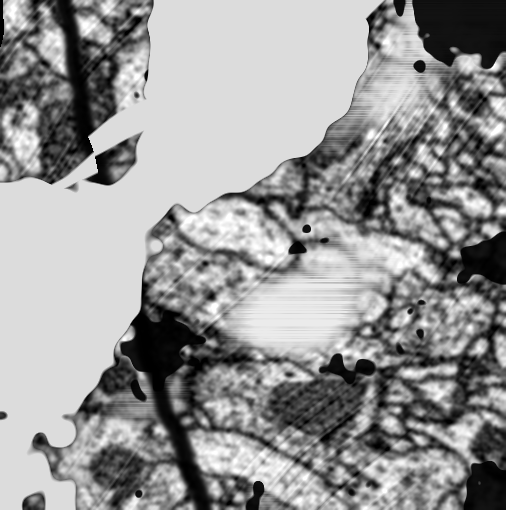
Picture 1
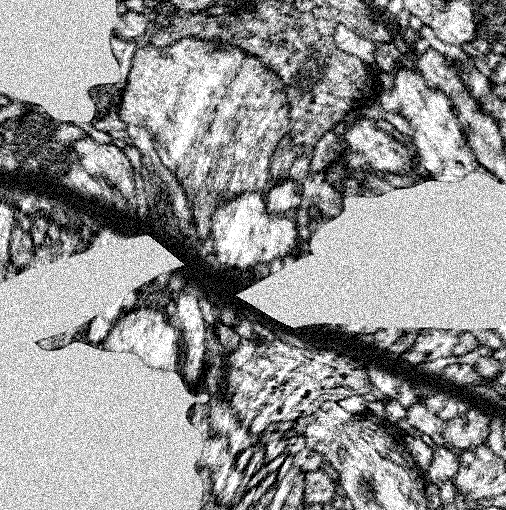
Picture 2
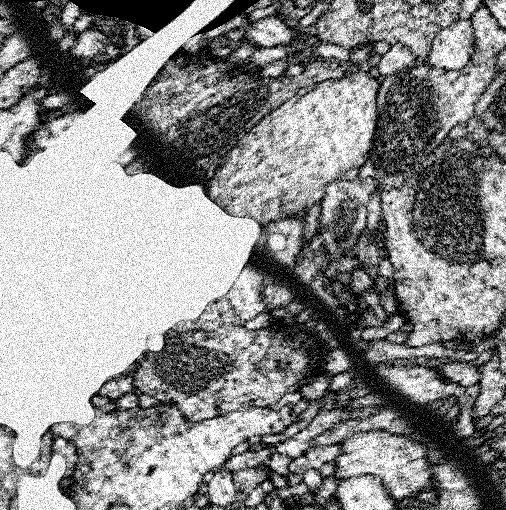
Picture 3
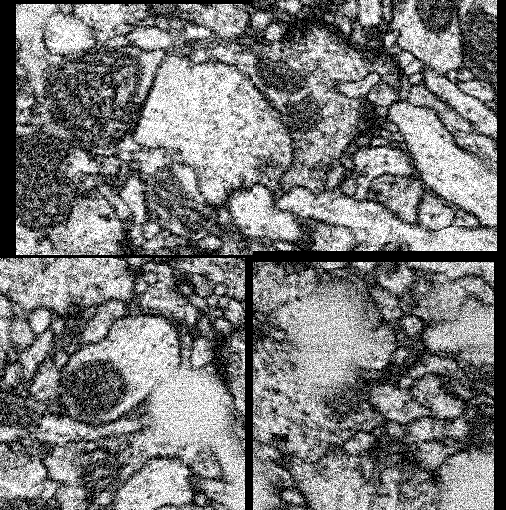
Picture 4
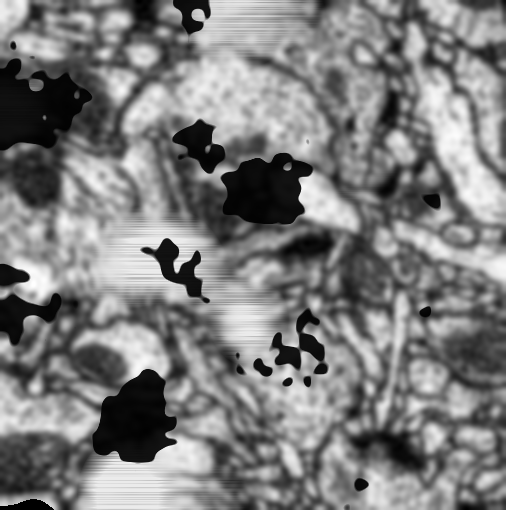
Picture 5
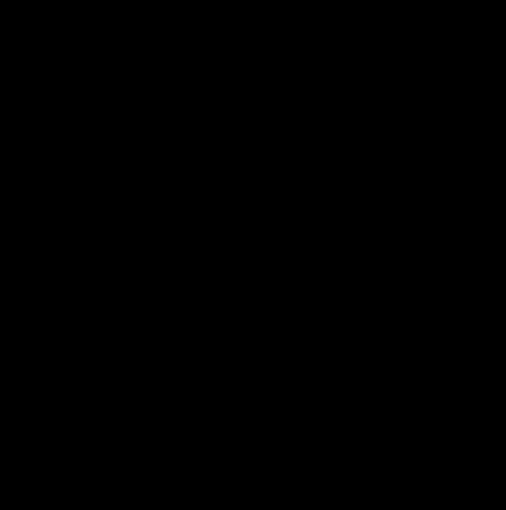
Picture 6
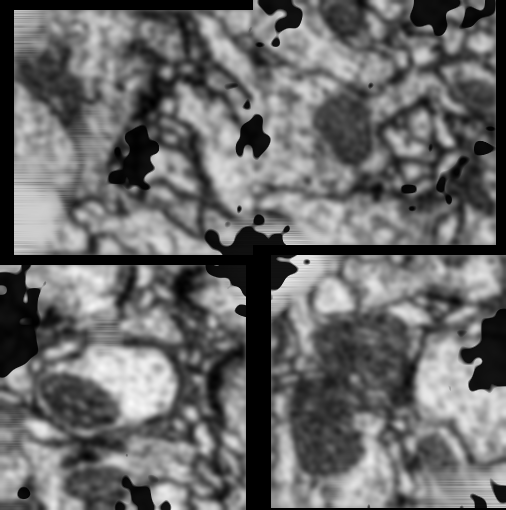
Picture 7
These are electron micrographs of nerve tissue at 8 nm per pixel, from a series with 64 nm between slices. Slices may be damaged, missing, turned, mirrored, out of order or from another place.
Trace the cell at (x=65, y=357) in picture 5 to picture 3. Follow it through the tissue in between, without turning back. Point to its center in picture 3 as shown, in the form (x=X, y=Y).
(x=492, y=386)

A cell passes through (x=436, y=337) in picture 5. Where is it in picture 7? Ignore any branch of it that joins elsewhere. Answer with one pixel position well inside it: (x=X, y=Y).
(x=473, y=84)

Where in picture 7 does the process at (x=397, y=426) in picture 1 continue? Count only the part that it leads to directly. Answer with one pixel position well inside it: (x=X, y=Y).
(x=411, y=172)

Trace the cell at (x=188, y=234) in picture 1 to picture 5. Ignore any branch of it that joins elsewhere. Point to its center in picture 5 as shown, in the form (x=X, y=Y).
(x=316, y=197)

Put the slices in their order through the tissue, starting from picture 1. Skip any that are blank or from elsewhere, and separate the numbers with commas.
1, 3, 7, 4, 2, 5

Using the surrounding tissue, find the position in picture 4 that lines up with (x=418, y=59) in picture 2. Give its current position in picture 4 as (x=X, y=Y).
(x=407, y=87)

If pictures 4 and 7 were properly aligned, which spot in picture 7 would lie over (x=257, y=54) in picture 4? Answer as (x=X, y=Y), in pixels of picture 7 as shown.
(x=19, y=54)

